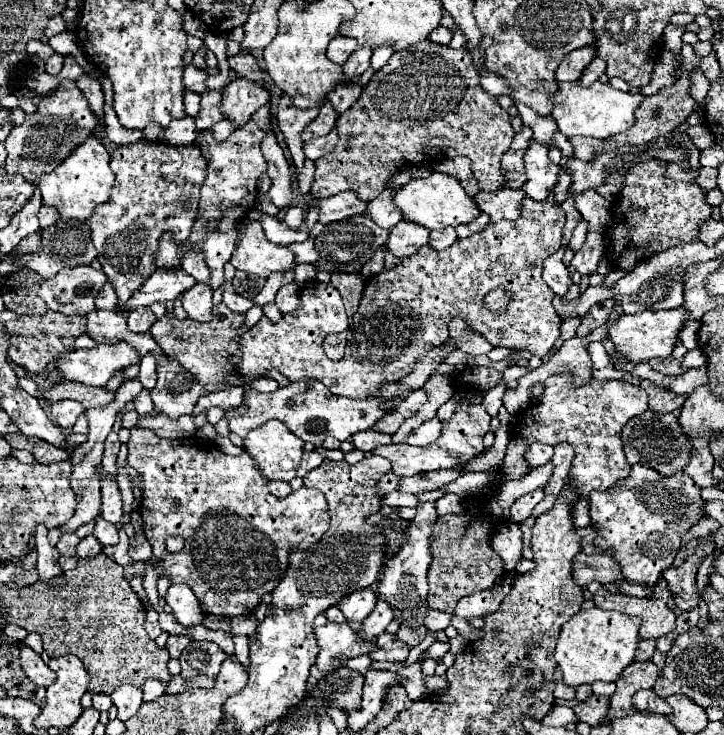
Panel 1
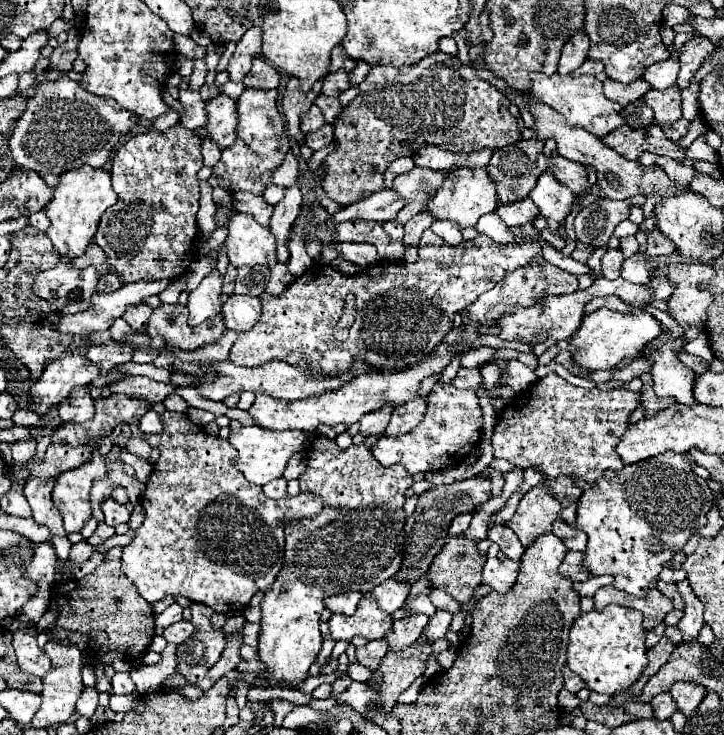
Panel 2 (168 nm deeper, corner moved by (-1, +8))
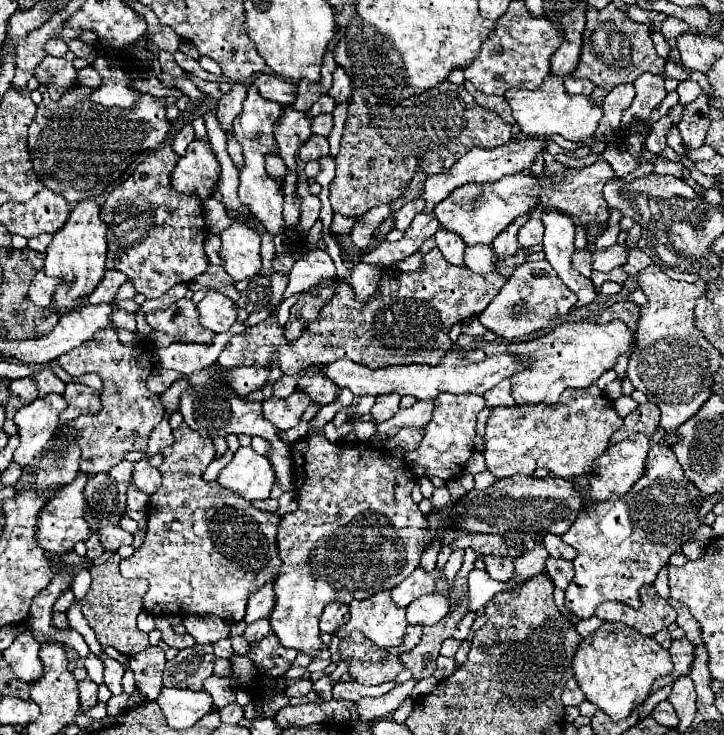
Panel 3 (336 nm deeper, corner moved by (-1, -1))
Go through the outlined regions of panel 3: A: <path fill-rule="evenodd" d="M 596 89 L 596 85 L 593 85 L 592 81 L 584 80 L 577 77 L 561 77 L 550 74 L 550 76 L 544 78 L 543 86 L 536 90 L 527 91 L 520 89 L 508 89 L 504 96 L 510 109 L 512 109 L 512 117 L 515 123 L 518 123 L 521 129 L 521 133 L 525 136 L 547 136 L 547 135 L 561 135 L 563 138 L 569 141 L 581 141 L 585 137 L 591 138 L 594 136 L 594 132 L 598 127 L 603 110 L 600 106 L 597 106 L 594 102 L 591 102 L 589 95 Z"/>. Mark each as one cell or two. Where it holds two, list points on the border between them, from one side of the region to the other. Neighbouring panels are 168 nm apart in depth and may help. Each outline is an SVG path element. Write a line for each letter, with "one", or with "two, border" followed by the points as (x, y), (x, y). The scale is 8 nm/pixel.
A: two, border (565, 77), (562, 84), (568, 93), (588, 96)

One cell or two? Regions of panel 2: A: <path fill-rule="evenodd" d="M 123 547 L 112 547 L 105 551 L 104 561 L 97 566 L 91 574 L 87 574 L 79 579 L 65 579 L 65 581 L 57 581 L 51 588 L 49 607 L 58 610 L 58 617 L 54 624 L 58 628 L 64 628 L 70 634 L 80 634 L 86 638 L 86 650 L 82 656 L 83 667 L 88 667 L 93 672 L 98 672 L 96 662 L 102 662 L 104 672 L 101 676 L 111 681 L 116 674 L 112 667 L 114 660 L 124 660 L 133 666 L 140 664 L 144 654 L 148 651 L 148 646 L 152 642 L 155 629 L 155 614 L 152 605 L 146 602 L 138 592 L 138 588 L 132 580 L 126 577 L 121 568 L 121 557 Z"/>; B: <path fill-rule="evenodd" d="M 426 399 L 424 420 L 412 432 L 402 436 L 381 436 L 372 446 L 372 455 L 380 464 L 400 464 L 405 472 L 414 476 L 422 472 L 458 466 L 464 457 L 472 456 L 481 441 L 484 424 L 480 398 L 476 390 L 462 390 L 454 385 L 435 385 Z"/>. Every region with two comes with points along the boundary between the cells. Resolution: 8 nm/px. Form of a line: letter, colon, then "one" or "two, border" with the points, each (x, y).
A: one
B: one

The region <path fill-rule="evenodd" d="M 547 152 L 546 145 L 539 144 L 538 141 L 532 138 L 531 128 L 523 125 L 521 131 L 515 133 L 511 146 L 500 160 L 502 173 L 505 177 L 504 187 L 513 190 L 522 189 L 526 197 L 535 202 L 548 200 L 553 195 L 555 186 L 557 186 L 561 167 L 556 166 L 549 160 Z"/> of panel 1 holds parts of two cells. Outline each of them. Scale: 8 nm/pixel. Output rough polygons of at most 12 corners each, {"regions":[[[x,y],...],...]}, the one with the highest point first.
{"regions":[[[523,125],[500,160],[504,187],[522,189],[524,152],[532,130]],[[531,140],[524,152],[522,190],[535,202],[548,200],[560,178],[546,145]]]}

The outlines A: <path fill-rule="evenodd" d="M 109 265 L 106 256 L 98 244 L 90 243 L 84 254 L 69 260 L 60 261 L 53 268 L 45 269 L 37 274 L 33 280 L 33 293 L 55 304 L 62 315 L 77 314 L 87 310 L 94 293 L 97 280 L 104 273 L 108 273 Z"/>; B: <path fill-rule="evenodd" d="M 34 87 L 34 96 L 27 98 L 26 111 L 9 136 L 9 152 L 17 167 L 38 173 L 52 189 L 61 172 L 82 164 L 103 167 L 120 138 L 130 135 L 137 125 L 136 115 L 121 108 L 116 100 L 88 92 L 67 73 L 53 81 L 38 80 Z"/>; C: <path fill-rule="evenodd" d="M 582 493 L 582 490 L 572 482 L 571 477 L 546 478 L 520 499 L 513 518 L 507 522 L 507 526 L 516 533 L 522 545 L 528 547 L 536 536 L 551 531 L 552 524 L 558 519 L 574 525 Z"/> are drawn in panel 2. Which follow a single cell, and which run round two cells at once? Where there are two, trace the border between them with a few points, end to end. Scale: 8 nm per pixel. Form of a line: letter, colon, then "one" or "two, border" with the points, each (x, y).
A: two, border (68, 260), (74, 267), (81, 268), (91, 265), (98, 270), (100, 275)
B: one
C: two, border (546, 480), (546, 488), (560, 502), (559, 515), (561, 518)

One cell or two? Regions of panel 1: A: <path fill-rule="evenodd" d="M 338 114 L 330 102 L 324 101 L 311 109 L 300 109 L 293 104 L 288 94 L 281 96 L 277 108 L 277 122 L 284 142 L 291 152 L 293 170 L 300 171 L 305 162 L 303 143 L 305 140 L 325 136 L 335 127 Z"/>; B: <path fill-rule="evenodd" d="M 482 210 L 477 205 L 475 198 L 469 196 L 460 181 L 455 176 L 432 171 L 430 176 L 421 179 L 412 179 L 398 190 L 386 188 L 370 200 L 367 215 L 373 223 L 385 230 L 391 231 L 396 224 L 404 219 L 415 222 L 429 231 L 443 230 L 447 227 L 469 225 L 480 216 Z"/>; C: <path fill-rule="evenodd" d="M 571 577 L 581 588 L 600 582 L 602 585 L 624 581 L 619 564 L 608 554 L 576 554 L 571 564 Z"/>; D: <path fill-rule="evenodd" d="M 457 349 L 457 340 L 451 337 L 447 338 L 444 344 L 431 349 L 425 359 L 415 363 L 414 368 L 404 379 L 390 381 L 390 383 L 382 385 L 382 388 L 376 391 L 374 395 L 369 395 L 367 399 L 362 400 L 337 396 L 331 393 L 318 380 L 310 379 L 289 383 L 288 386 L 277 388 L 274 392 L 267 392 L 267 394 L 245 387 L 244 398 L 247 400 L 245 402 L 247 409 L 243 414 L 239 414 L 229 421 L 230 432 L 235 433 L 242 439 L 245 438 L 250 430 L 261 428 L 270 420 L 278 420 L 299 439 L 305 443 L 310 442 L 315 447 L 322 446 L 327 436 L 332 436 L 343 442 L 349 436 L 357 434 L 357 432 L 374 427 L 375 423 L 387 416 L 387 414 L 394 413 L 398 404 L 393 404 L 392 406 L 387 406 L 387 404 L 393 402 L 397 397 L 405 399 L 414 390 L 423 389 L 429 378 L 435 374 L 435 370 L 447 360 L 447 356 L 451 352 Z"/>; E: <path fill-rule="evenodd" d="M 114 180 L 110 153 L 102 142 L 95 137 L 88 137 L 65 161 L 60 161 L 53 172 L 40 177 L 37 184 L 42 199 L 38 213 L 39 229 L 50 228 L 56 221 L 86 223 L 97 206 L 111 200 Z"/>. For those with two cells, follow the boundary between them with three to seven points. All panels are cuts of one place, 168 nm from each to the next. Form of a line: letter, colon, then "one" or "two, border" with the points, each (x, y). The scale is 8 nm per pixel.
A: two, border (321, 104), (316, 116), (301, 133), (305, 139)
B: two, border (397, 190), (393, 196), (394, 204), (401, 212), (403, 219)
C: one
D: one
E: two, border (42, 205), (50, 205), (57, 212), (58, 220)

